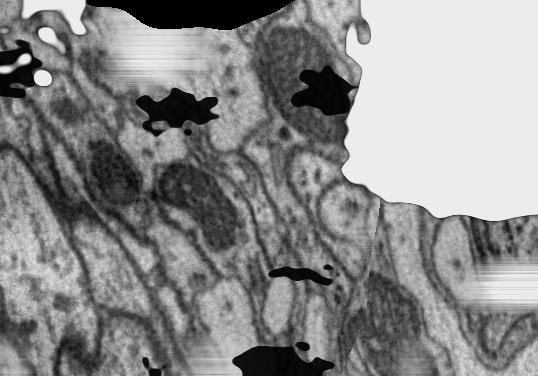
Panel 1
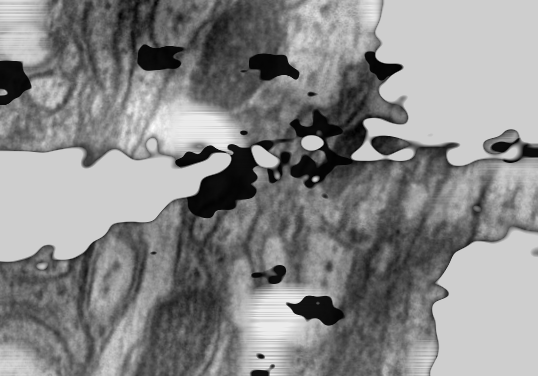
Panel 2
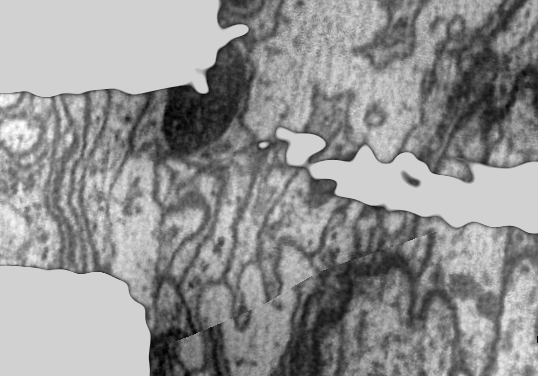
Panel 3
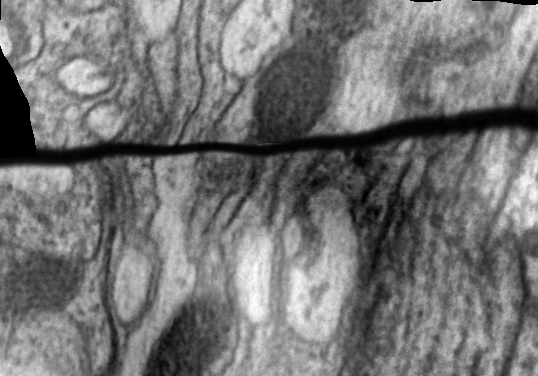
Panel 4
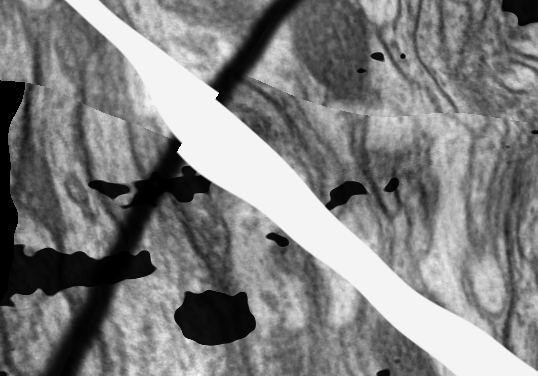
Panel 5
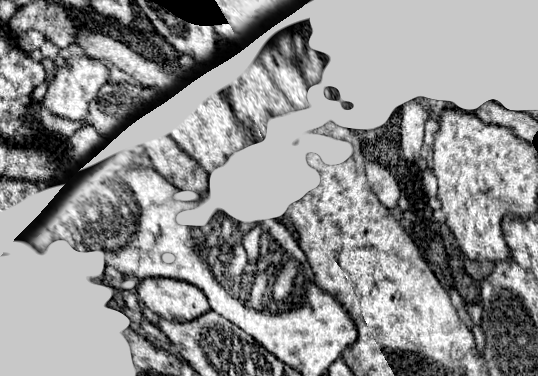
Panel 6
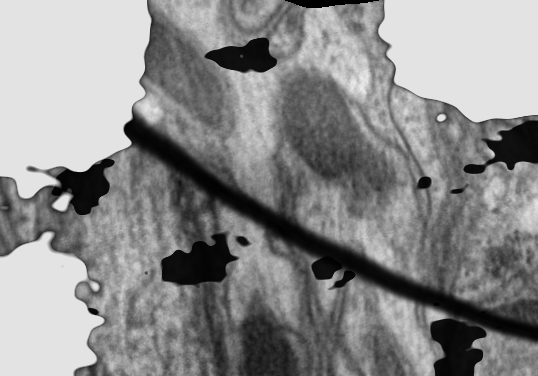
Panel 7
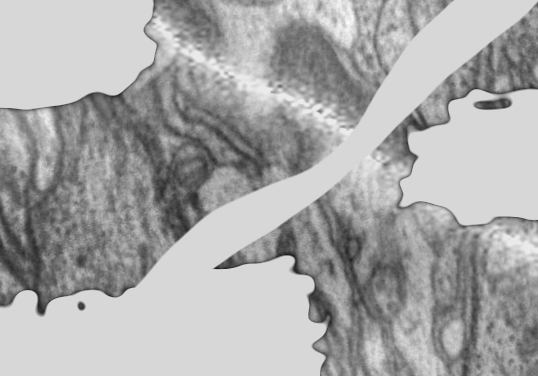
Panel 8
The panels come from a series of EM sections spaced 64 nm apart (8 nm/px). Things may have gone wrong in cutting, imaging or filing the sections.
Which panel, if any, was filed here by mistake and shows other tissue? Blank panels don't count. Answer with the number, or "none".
6

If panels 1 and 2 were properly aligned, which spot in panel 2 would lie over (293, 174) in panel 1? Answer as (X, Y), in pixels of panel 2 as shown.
(258, 136)

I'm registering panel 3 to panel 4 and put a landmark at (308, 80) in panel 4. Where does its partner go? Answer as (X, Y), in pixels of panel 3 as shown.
(214, 89)

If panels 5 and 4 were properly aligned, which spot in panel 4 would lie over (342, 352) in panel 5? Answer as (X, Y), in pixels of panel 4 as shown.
(247, 348)

